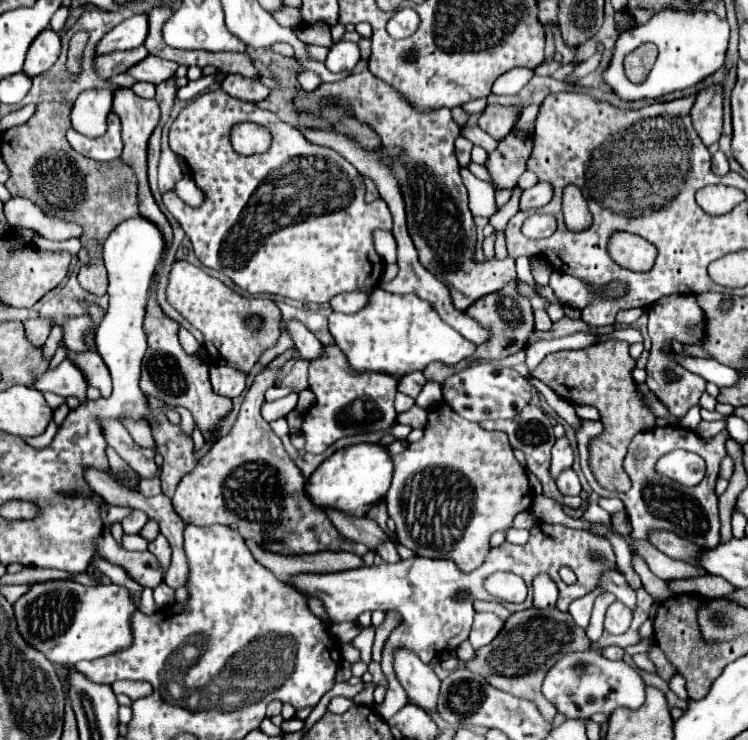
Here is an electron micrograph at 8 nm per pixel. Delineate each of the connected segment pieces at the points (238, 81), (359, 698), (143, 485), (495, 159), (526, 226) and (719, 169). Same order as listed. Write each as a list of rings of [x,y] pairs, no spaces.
[[[228,74],[222,82],[222,90],[238,100],[248,100],[248,102],[260,102],[266,96],[270,96],[270,90],[264,84],[260,84],[258,80],[244,78],[240,74]]]
[[[373,683],[365,684],[365,689],[363,692],[360,692],[360,694],[357,694],[353,698],[353,702],[357,705],[368,705],[368,706],[373,706],[374,704],[374,699],[373,699],[373,691],[375,689],[375,685]]]
[[[158,468],[158,472],[152,476],[152,478],[142,478],[140,480],[140,492],[146,494],[146,496],[154,496],[154,494],[160,494],[160,472],[162,468]]]
[[[530,104],[522,110],[520,120],[504,140],[498,142],[496,150],[490,152],[486,168],[492,176],[494,188],[514,188],[518,178],[526,170],[530,150],[534,146],[534,122],[538,116],[540,104]]]
[[[532,214],[522,224],[522,234],[526,238],[548,238],[556,230],[556,218],[552,214]]]
[[[718,150],[714,156],[712,156],[712,168],[714,168],[714,174],[726,174],[728,168],[728,158],[722,150]]]

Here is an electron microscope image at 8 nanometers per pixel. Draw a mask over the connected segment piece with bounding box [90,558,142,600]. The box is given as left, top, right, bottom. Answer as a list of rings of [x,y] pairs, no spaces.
[[[100,558],[92,560],[92,562],[90,562],[90,566],[92,566],[94,570],[98,570],[98,572],[106,574],[114,584],[120,584],[120,586],[126,586],[128,590],[132,590],[134,598],[136,598],[136,600],[140,600],[140,594],[142,594],[140,586],[138,586],[138,584],[136,584],[128,574],[124,574],[124,570],[122,570],[122,568],[114,566],[114,564],[106,562],[106,560],[100,560]]]

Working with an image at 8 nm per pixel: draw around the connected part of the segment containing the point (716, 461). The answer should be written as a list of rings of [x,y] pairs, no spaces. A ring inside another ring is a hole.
[[[584,420],[582,422],[582,430],[576,432],[576,438],[578,443],[578,451],[580,458],[581,469],[592,490],[598,492],[600,496],[618,496],[624,504],[626,504],[626,512],[628,512],[628,518],[632,522],[632,538],[636,540],[646,540],[648,538],[648,532],[650,530],[656,530],[656,528],[664,528],[664,530],[670,530],[678,536],[686,536],[688,540],[692,540],[694,544],[698,544],[700,548],[716,548],[720,544],[720,520],[718,520],[718,498],[714,494],[714,484],[716,484],[716,478],[718,478],[718,466],[720,466],[720,460],[726,456],[726,448],[724,448],[724,442],[728,438],[728,432],[720,432],[716,434],[714,438],[710,440],[702,440],[696,432],[692,430],[686,430],[682,426],[658,426],[650,432],[642,432],[642,434],[636,434],[628,446],[628,454],[626,454],[624,460],[624,469],[626,474],[630,476],[632,480],[632,488],[626,492],[626,494],[616,494],[616,492],[608,492],[604,490],[590,469],[589,465],[589,442],[591,438],[600,435],[603,431],[603,425],[601,421]],[[672,450],[690,450],[690,452],[696,452],[698,456],[702,456],[706,460],[706,476],[700,484],[696,486],[682,486],[682,484],[676,484],[674,480],[666,478],[666,476],[660,476],[654,472],[654,464],[658,458],[662,458],[664,454],[672,452]]]

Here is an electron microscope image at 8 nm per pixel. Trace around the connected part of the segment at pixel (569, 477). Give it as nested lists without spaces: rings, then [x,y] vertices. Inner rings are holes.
[[[566,468],[558,478],[556,478],[556,484],[558,484],[558,490],[562,494],[568,494],[568,496],[578,496],[580,494],[580,480],[578,480],[578,474],[572,470],[572,468]]]

